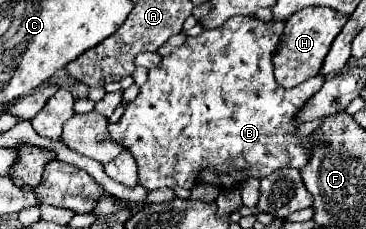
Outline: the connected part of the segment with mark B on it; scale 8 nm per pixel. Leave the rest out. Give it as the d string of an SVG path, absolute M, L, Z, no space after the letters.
M231 17L223 27L219 29L207 29L203 31L199 37L187 37L187 41L177 47L171 55L163 57L161 65L151 69L149 71L149 79L147 83L141 87L139 95L135 101L131 101L123 113L123 117L117 121L117 123L109 123L107 125L107 131L113 139L119 139L119 143L123 143L123 147L127 147L133 155L135 155L135 161L137 161L137 167L139 167L139 185L147 187L149 191L155 191L155 189L163 189L163 187L183 187L187 191L191 191L195 185L199 183L211 183L219 189L237 189L241 187L243 181L255 177L255 179L263 179L263 175L271 175L271 171L279 171L283 167L305 167L311 159L311 147L315 145L313 137L301 137L297 135L297 111L301 107L305 107L305 103L319 91L319 87L325 83L323 75L315 77L315 79L309 79L307 83L301 83L299 87L293 87L293 89L283 89L275 83L273 79L273 53L279 45L279 39L283 35L283 27L285 23L279 23L279 21L259 21L259 19L253 19L253 17Z

